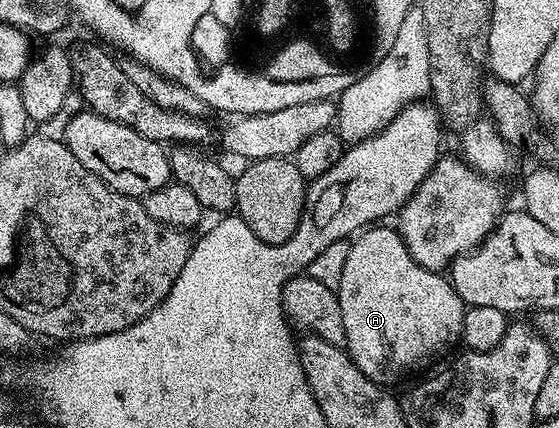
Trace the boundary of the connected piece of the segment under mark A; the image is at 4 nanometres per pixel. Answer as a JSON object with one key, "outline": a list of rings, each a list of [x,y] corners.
{"outline":[[[382,227],[365,229],[351,243],[337,294],[342,311],[342,324],[346,331],[345,349],[354,360],[355,366],[368,379],[388,386],[390,382],[428,365],[455,341],[461,339],[466,307],[447,277],[437,271],[422,268],[410,256],[399,231],[393,227]]]}

